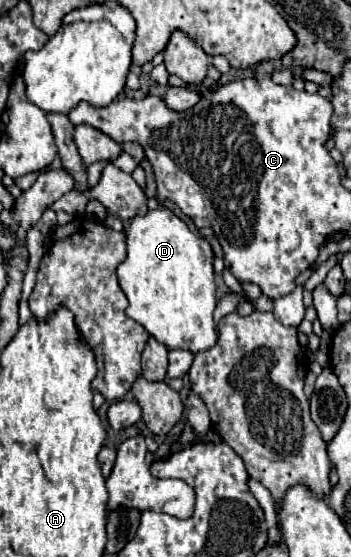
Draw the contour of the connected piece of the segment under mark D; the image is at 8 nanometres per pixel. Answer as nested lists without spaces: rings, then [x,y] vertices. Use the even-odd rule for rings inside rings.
[[[168,208],[134,216],[126,236],[128,256],[118,266],[120,288],[130,300],[126,316],[140,322],[166,348],[182,348],[192,354],[212,348],[218,334],[212,320],[216,282],[210,244]]]

